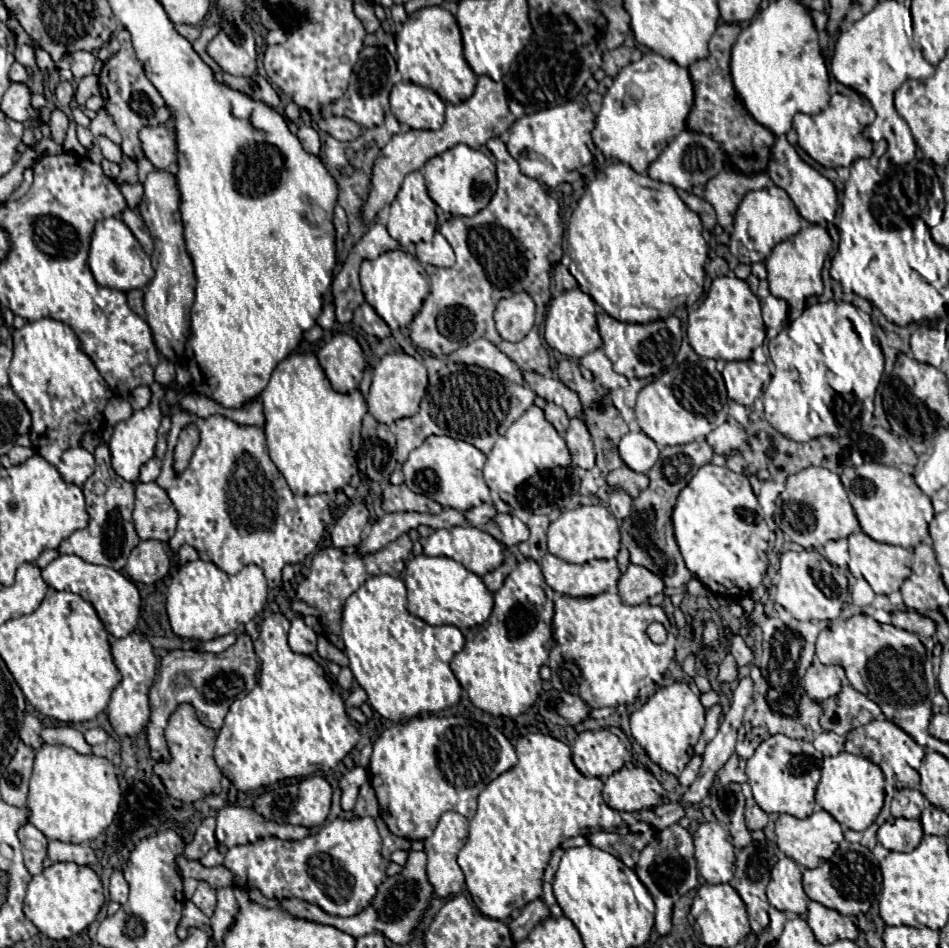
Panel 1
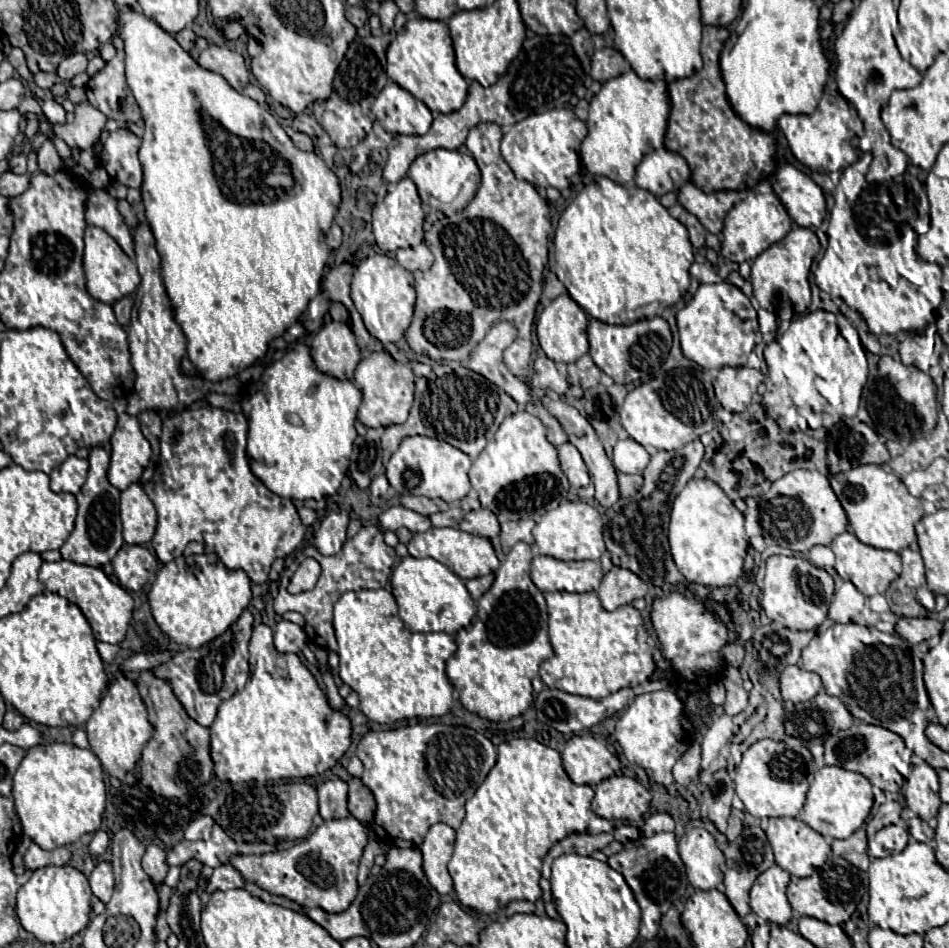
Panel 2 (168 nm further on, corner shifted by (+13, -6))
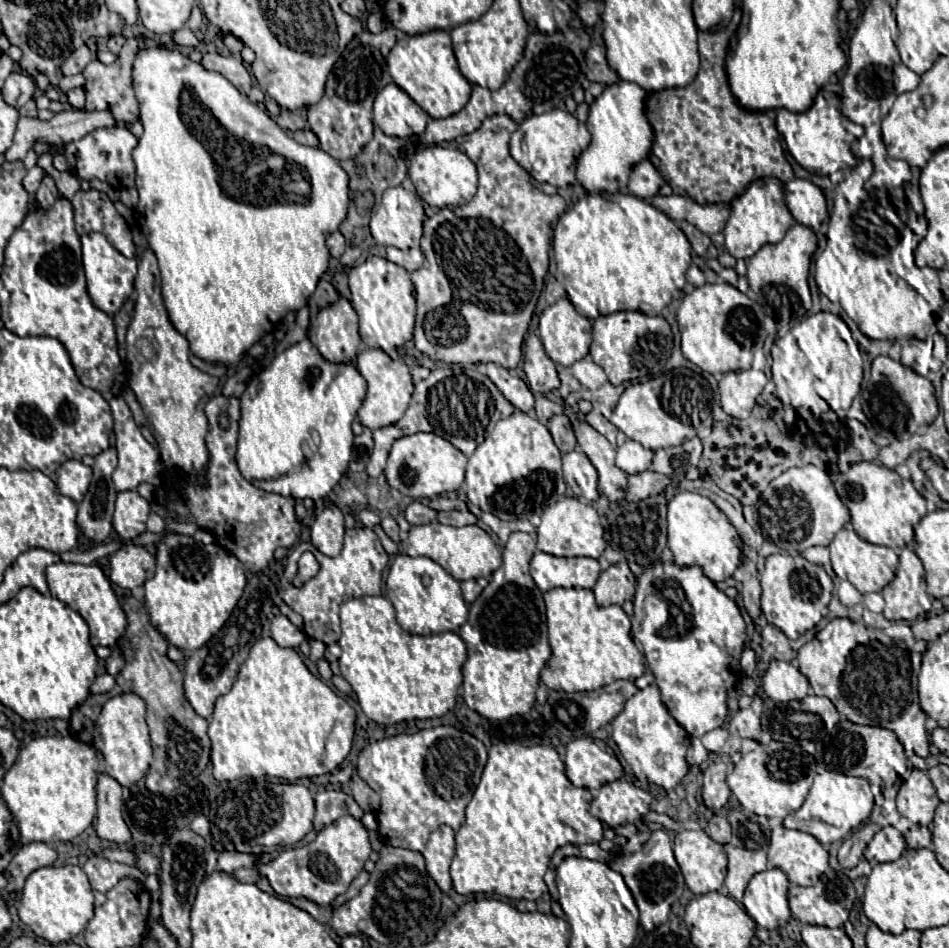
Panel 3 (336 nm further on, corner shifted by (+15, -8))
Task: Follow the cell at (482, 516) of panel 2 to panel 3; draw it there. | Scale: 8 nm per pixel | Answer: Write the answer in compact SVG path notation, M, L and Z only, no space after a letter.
M453 510L453 512L439 512L439 522L449 524L449 526L469 526L469 524L477 524L479 518L469 510L465 512Z

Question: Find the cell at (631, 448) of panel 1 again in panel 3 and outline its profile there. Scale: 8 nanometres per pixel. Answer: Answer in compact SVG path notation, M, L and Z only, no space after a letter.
M627 440L623 446L617 448L617 468L621 468L627 474L639 474L649 470L653 460L653 452L643 448L639 442L635 440Z

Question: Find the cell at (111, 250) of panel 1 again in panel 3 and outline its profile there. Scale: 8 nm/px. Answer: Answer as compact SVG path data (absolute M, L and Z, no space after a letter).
M99 232L81 236L81 244L83 244L83 268L85 268L85 276L87 276L87 292L97 308L101 308L105 314L113 316L133 292L133 278L137 274L137 260L125 258Z

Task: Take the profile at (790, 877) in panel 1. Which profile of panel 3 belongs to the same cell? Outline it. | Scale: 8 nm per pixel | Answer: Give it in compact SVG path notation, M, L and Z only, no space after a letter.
M767 868L765 872L759 872L751 878L745 890L743 906L747 914L767 930L785 926L791 918L787 888L789 880L779 868Z

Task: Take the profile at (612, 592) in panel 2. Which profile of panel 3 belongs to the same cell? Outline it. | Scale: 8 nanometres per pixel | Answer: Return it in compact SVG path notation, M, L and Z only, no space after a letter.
M621 560L617 564L611 564L605 572L601 572L593 594L597 598L599 606L613 606L623 604L625 600L633 600L635 596L635 576L629 570L627 562Z

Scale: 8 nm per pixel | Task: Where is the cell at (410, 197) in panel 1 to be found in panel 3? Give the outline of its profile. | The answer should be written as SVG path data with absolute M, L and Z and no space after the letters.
M403 186L387 188L380 205L377 209L373 209L372 213L375 213L375 216L371 216L369 228L377 244L381 244L381 246L395 246L399 250L417 248L419 246L419 240L421 240L421 234L423 234L425 212L423 212L421 198L415 192L405 190Z

